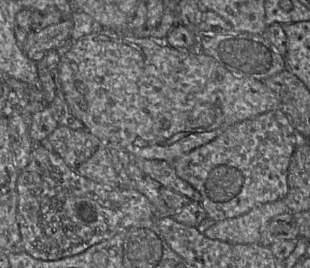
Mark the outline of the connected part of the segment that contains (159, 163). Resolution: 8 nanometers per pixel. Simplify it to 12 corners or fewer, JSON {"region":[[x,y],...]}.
{"region":[[138,161],[142,171],[172,189],[203,203],[202,194],[177,175],[174,162]]}

